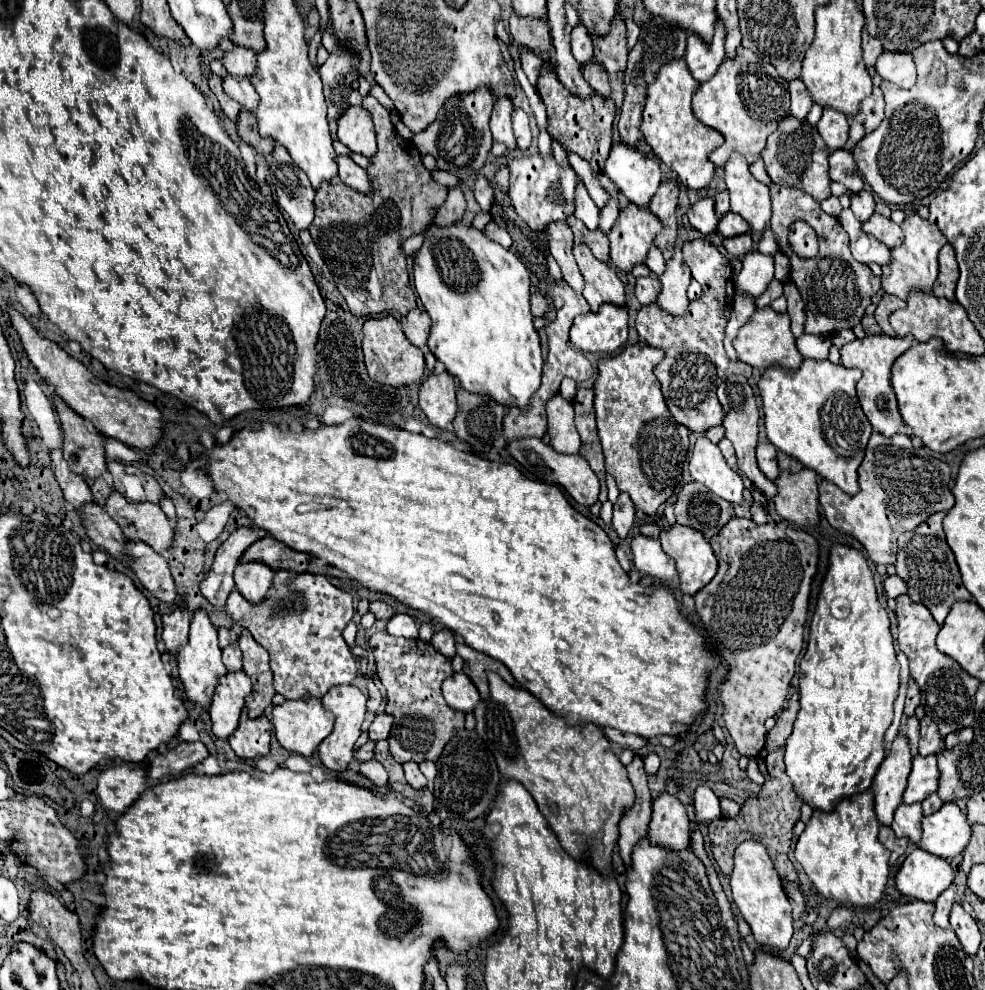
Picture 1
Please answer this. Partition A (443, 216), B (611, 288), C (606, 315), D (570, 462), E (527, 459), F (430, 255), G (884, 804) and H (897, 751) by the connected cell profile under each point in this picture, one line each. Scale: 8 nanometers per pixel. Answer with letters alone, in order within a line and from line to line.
A
B
C
D E
F
G H

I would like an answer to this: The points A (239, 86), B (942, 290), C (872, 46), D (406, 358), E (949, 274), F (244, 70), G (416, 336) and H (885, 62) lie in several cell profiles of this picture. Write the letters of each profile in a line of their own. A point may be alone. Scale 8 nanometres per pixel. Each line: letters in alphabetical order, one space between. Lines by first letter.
A
B E
C
D
F
G
H

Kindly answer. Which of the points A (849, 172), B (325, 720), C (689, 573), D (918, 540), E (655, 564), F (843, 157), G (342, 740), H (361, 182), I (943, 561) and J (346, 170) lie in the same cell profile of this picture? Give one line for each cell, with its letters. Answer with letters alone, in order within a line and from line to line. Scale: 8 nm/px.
A F
B
C
D I
E
G
H J

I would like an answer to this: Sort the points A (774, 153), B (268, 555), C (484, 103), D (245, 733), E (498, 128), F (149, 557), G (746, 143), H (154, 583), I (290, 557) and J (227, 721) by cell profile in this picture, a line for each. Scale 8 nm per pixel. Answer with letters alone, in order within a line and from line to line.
A
B I
C
D
E
F H
G
J

